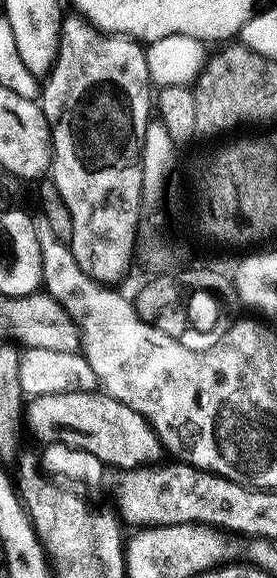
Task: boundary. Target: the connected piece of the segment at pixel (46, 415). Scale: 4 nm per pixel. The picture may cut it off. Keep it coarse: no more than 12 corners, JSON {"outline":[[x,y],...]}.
{"outline":[[96,392],[32,397],[27,428],[105,466],[163,456],[131,406]]}

